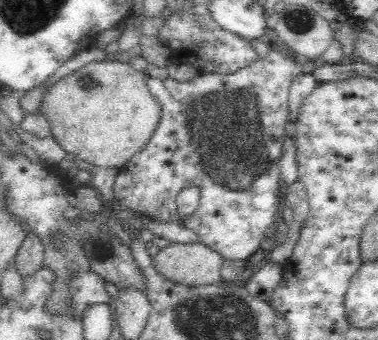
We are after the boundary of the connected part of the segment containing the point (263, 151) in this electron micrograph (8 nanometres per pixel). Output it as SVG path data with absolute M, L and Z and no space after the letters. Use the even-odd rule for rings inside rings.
M272 50L267 53L263 58L257 58L254 64L241 68L236 72L221 75L220 73L204 73L200 72L198 76L187 80L186 82L178 82L173 78L167 77L164 79L158 79L150 76L146 73L148 68L148 62L142 55L136 55L130 58L128 64L132 65L136 71L142 73L146 84L148 85L148 91L152 93L152 97L158 101L160 105L160 120L156 130L152 132L150 140L141 152L138 152L124 167L121 167L120 174L116 178L115 186L113 189L116 199L120 199L120 203L124 207L138 212L142 216L148 216L153 220L160 220L161 222L177 222L181 224L183 228L192 230L201 240L201 242L208 246L208 248L214 249L218 254L228 260L245 260L249 258L258 250L262 240L264 240L265 231L271 229L275 230L278 219L282 215L282 205L284 200L284 181L282 181L282 171L280 171L280 158L282 158L282 152L284 152L284 141L286 140L286 132L284 128L286 122L289 121L289 90L291 82L304 72L303 61L295 57L295 60L291 57L285 56L276 50ZM197 186L200 189L199 208L186 219L182 219L178 215L177 210L177 195L181 193L184 188Z

